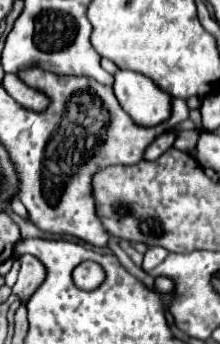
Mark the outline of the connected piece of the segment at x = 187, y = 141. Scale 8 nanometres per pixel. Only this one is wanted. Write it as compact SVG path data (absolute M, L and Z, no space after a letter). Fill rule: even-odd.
M190 129L190 131L180 131L176 141L174 141L174 147L180 149L180 151L194 151L196 143L198 143L198 137L200 137L202 129Z

